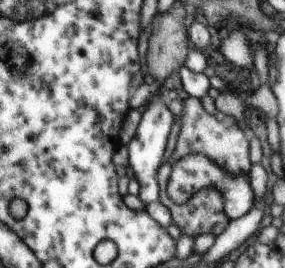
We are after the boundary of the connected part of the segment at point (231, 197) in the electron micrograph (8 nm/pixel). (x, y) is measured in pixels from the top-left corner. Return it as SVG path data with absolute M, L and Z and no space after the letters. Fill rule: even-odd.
M192 154L191 156L183 157L182 160L178 160L172 166L167 183L167 192L173 202L177 204L184 203L188 201L189 197L192 197L192 194L204 188L217 189L223 195L223 200L228 208L227 216L230 220L241 218L254 207L254 193L250 186L249 173L231 174L210 160L209 157L201 154Z

